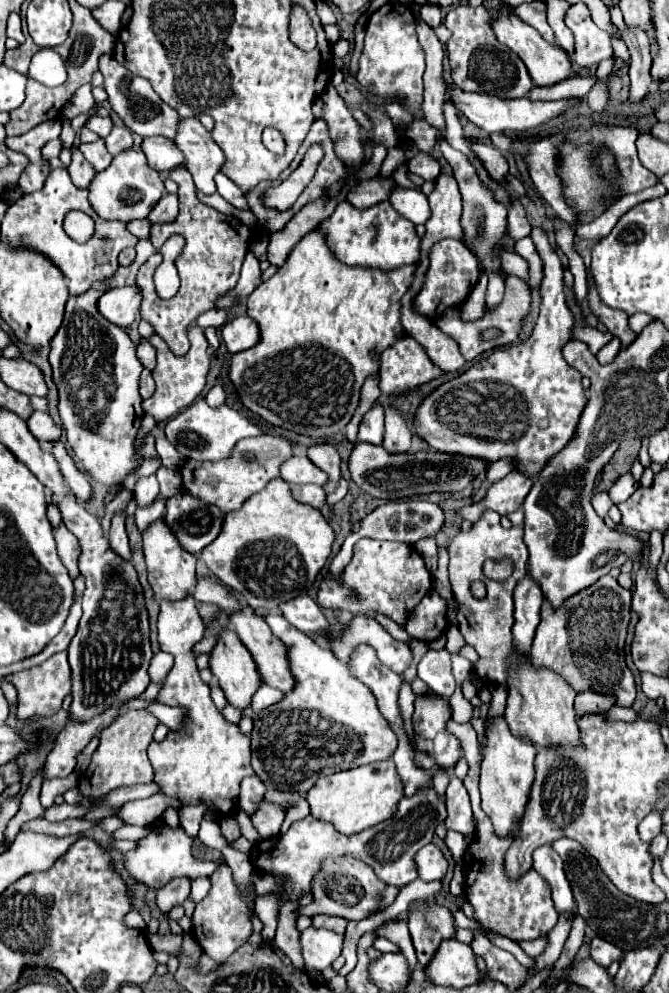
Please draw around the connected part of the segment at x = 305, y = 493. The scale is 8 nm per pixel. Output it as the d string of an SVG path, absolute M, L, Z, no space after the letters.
M292 483L290 491L292 491L292 495L294 495L296 501L308 503L308 505L312 505L316 509L320 509L324 505L324 499L326 499L324 489L320 485L314 485L314 483L308 483L308 485L296 485L296 483Z

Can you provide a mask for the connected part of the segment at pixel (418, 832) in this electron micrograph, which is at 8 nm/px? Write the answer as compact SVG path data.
M430 789L430 793L420 793L418 797L404 797L398 803L398 811L394 813L394 817L364 829L356 835L342 835L334 829L334 825L326 823L326 821L318 821L312 815L296 821L290 825L290 829L278 837L272 839L262 839L258 845L252 847L250 851L250 863L254 869L258 869L260 873L272 875L276 885L278 885L278 893L266 893L266 895L258 895L256 897L256 917L262 921L262 939L264 941L272 941L276 925L278 925L278 915L280 915L280 907L290 901L290 903L298 903L304 895L312 893L312 881L316 877L316 873L320 871L322 861L326 859L336 859L336 857L356 857L362 863L370 865L374 869L374 873L388 885L394 887L404 887L408 883L412 883L418 877L418 869L416 869L416 861L414 855L432 841L434 837L434 829L438 823L442 823L446 819L446 803L442 797L438 797L434 793L434 789Z

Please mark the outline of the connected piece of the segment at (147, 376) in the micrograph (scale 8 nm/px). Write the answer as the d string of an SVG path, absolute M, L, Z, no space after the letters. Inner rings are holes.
M144 369L140 375L140 395L144 399L148 399L152 393L154 393L154 379L152 379L152 373L148 369Z

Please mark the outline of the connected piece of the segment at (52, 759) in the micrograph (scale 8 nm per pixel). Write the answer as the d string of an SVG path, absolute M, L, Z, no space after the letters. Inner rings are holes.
M120 707L106 709L106 713L94 717L92 721L86 723L66 723L66 727L58 733L52 751L46 757L44 765L44 779L56 779L56 777L68 777L74 771L76 765L76 755L88 745L88 741L108 727L114 717L118 715Z

